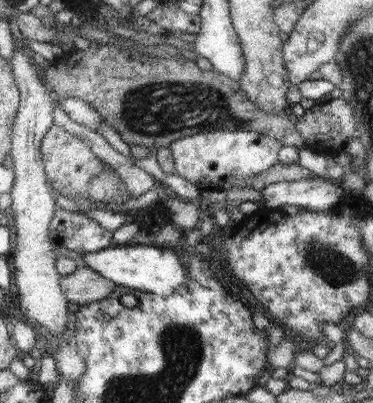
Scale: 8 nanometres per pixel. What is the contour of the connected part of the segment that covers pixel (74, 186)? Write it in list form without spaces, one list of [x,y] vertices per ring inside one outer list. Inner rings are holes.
[[[56,123],[45,132],[41,140],[41,156],[51,188],[74,202],[79,202],[81,196],[89,192],[91,180],[102,171],[104,165],[104,162],[92,153],[87,142],[80,140]]]

